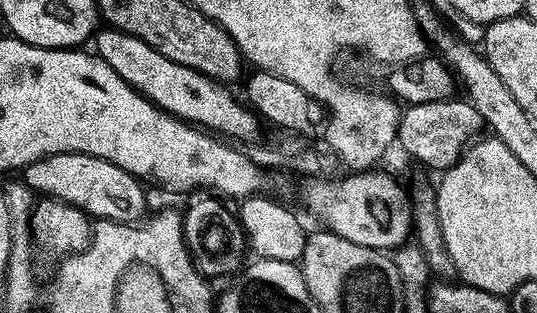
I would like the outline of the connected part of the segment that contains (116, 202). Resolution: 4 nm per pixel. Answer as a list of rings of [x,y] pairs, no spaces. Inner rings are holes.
[[[83,153],[48,155],[26,166],[24,176],[27,187],[35,189],[38,195],[52,197],[56,201],[63,201],[72,207],[82,209],[98,221],[138,223],[147,216],[143,182],[128,171],[116,167],[116,163],[108,163],[108,159],[100,159],[96,155]]]

